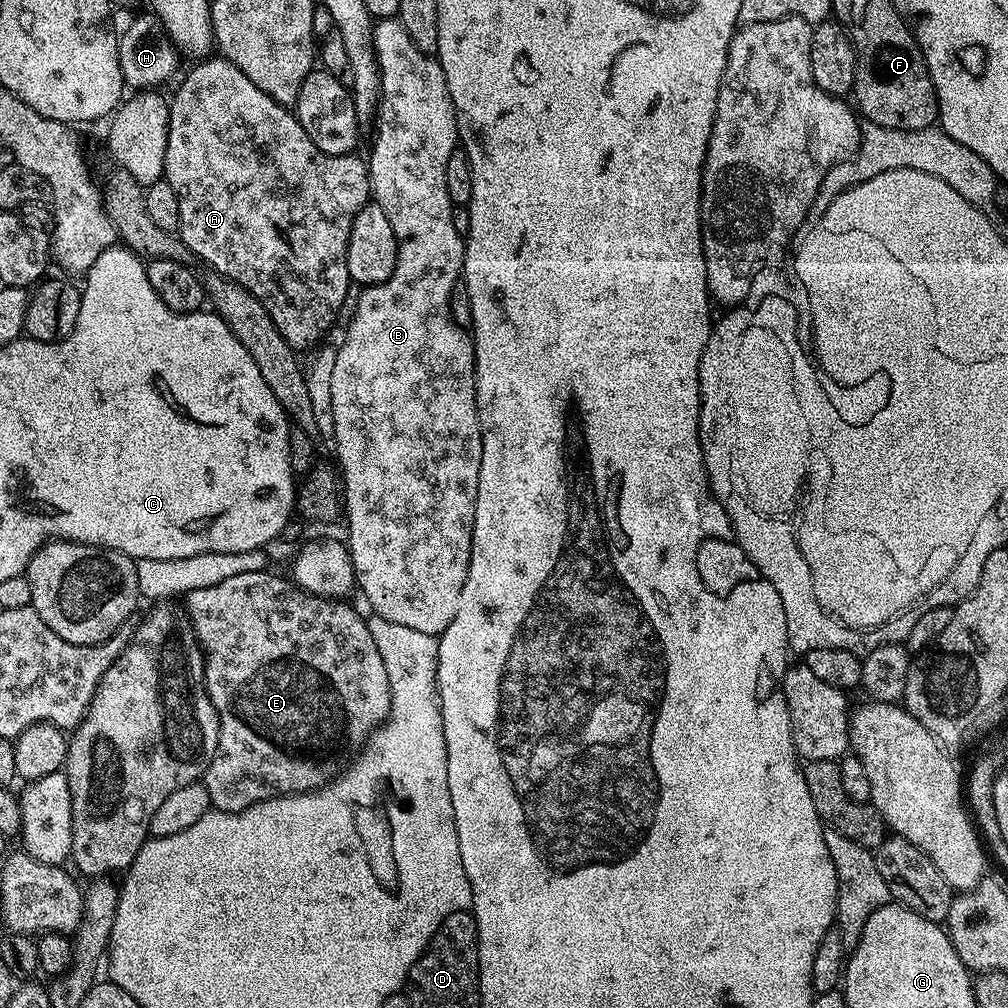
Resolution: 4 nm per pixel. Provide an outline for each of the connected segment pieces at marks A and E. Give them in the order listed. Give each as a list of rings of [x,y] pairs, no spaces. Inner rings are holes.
[[[223,58],[209,59],[207,62],[194,66],[188,77],[180,84],[180,89],[176,92],[176,97],[171,97],[169,112],[169,138],[166,144],[165,164],[163,179],[167,180],[170,186],[174,186],[174,194],[178,194],[178,214],[180,215],[180,226],[178,236],[188,246],[199,244],[208,244],[208,248],[216,248],[216,256],[220,256],[220,260],[228,260],[228,264],[232,264],[232,260],[236,260],[236,252],[240,252],[240,240],[268,240],[268,252],[272,252],[272,248],[280,248],[280,252],[288,252],[288,256],[292,256],[292,268],[280,268],[280,284],[284,284],[284,292],[280,292],[280,300],[288,300],[288,308],[284,308],[284,312],[280,312],[280,332],[285,336],[289,343],[293,346],[300,344],[312,344],[324,332],[324,327],[332,320],[332,315],[339,310],[344,304],[344,299],[348,296],[348,284],[350,285],[350,277],[348,275],[348,267],[346,266],[346,254],[348,253],[348,243],[350,242],[350,230],[354,226],[354,218],[358,214],[358,210],[362,210],[364,205],[369,203],[372,184],[368,180],[368,166],[363,159],[359,160],[359,155],[349,154],[347,156],[331,156],[322,150],[318,150],[318,146],[314,144],[312,139],[306,134],[306,130],[301,126],[300,121],[296,118],[295,111],[289,110],[285,105],[274,102],[274,98],[270,98],[270,94],[266,94],[262,90],[258,90],[258,86],[254,86],[254,82],[250,82],[250,78],[246,78],[246,74],[242,74],[242,70],[238,70],[238,66],[231,64],[229,60]]]
[[[265,570],[235,574],[217,585],[195,589],[183,597],[182,603],[188,607],[187,619],[192,622],[192,630],[204,654],[204,680],[208,685],[208,696],[220,719],[218,750],[202,777],[202,783],[212,799],[213,809],[241,812],[243,808],[249,808],[260,800],[271,800],[273,796],[291,796],[298,792],[314,792],[331,784],[349,767],[353,757],[367,745],[372,733],[387,720],[392,711],[388,671],[382,662],[382,654],[378,654],[369,621],[363,620],[350,605],[344,604],[348,602],[343,599],[314,596],[297,588],[291,579],[283,580],[282,577],[275,576],[272,570]]]

